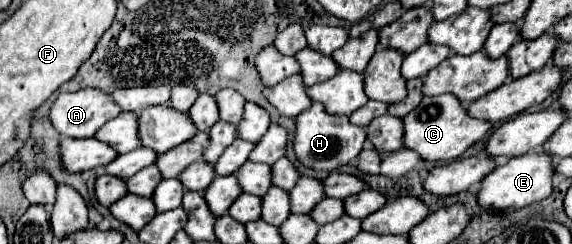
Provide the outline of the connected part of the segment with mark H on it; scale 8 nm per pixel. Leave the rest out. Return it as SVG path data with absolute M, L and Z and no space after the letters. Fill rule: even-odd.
M313 102L309 110L297 116L297 132L295 132L293 148L303 166L315 170L335 170L357 158L357 154L363 150L365 140L367 140L365 128L351 124L349 116L325 114L325 106L321 106L321 102Z

